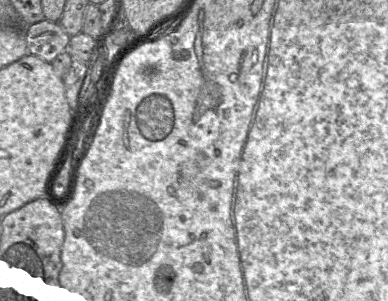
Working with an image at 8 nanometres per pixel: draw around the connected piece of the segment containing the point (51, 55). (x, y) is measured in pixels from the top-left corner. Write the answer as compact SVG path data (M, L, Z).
M43 20L25 30L28 54L51 63L59 54L68 51L70 36L58 22Z

